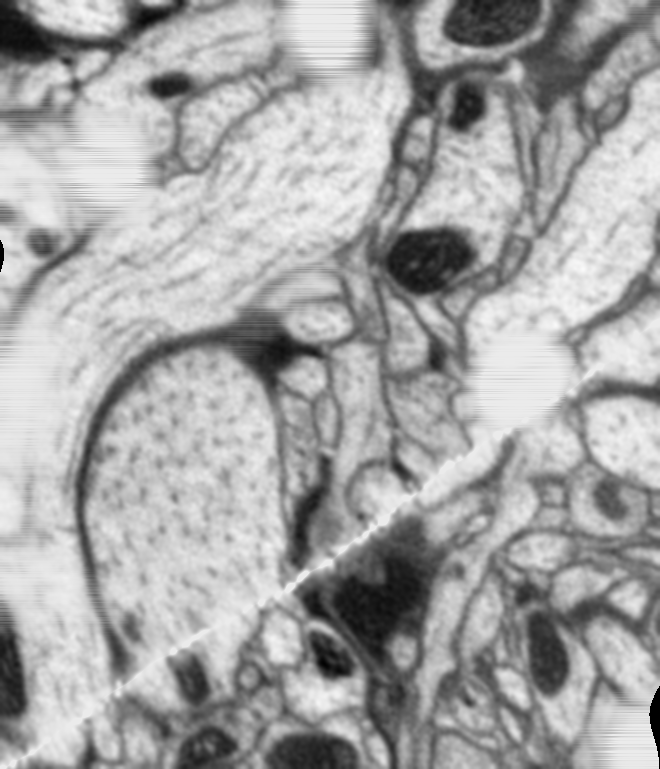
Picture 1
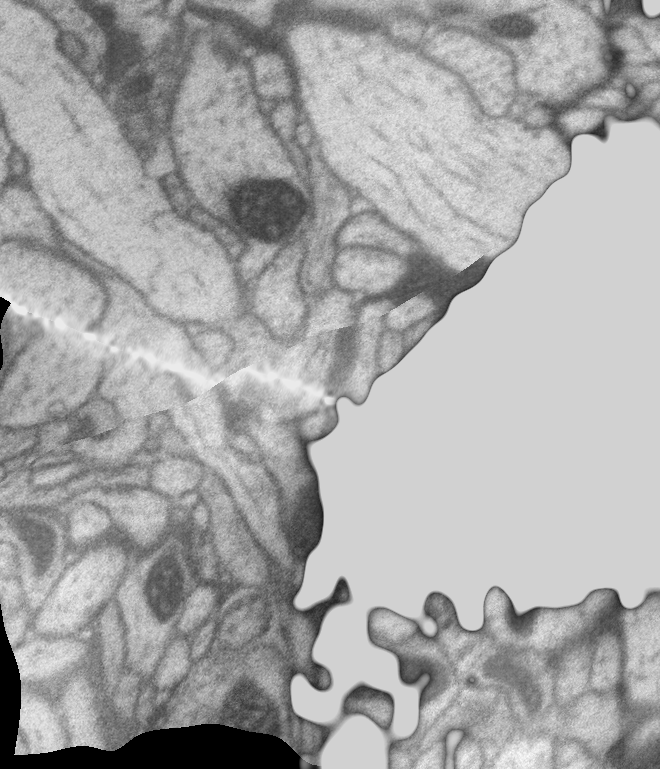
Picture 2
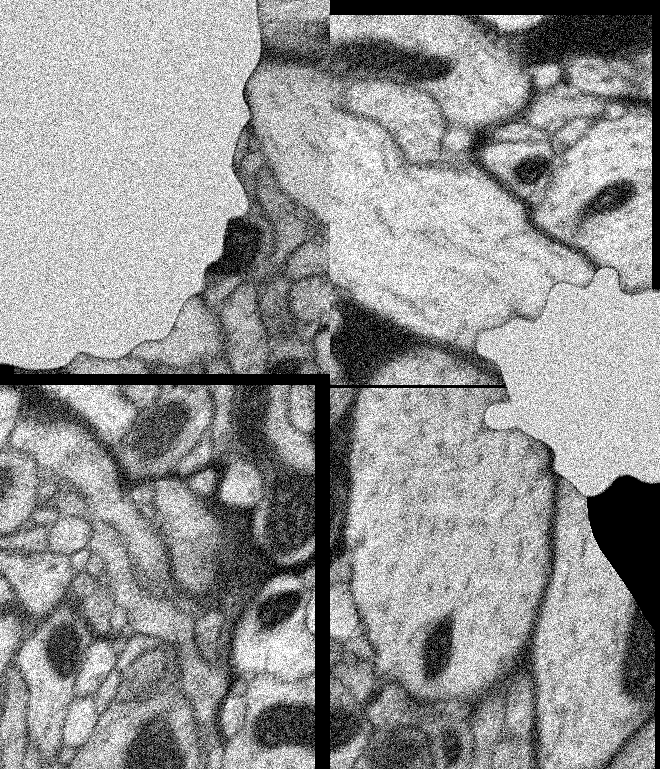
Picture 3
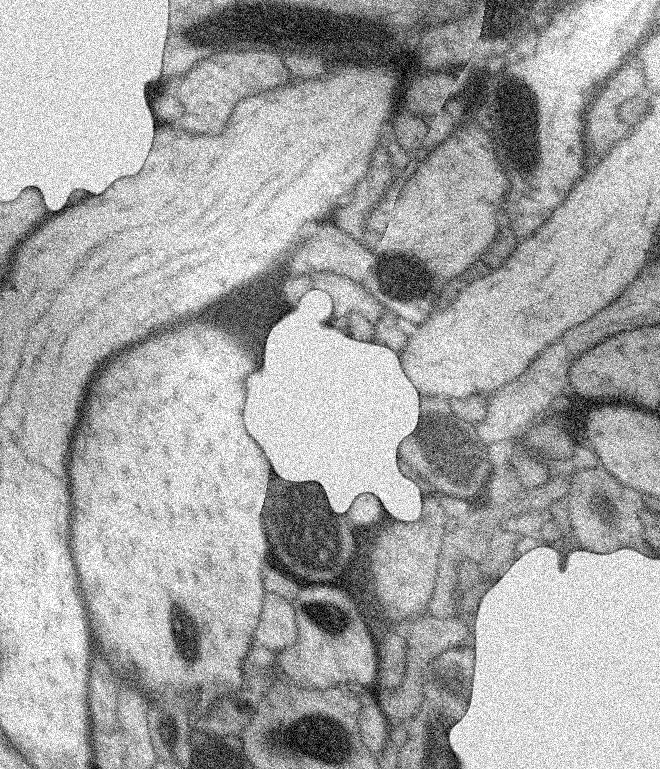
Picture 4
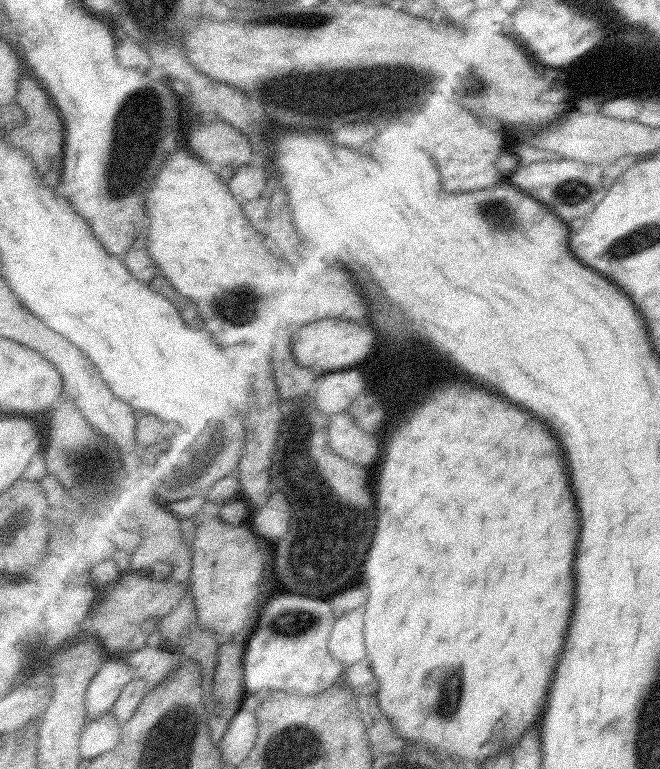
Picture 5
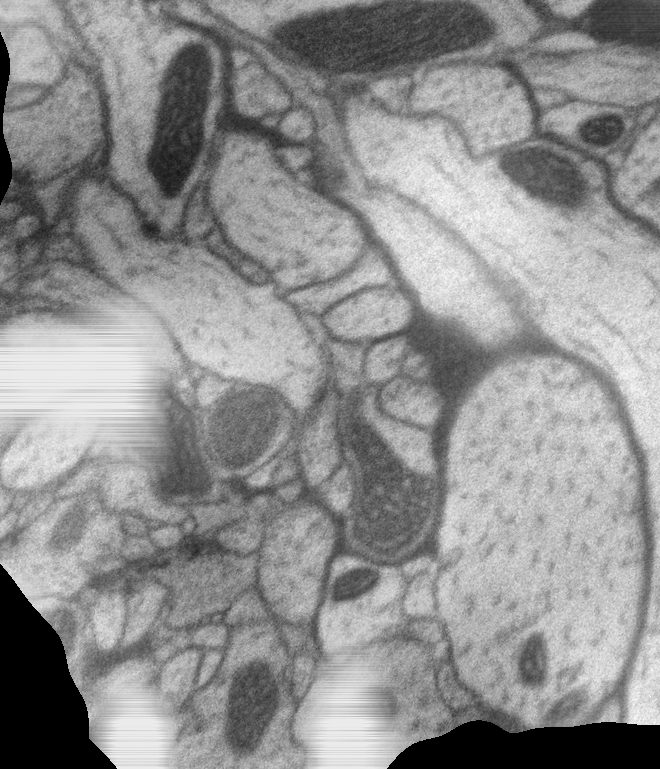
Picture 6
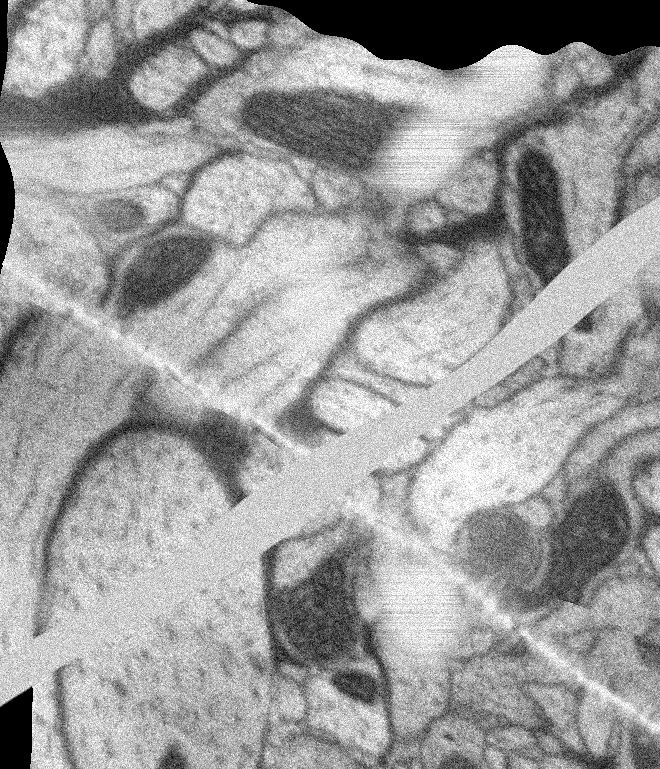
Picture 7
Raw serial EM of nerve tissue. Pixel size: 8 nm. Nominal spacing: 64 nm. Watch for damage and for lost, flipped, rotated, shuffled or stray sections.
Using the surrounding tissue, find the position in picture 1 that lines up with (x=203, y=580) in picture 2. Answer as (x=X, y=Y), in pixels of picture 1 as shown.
(x=509, y=661)

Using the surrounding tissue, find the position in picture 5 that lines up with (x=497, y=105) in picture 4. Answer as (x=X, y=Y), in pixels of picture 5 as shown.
(x=154, y=122)

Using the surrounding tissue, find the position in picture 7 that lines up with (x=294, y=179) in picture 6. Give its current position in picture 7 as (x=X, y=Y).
(x=433, y=277)

